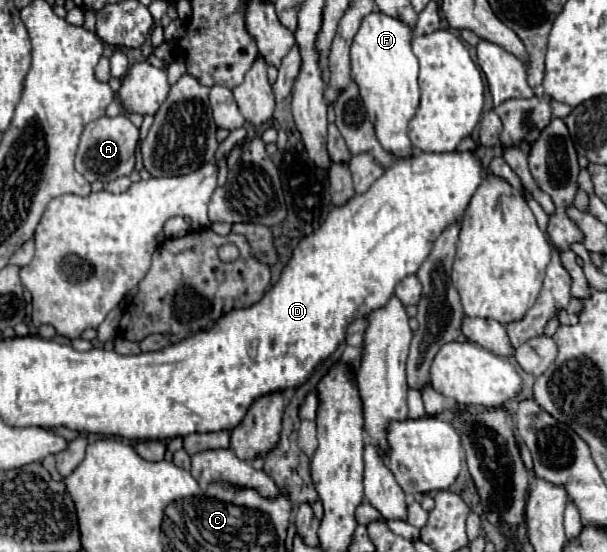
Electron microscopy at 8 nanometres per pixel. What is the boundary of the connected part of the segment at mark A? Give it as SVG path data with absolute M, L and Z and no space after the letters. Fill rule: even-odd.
M123 114L115 118L103 116L99 120L93 120L85 126L81 134L81 142L79 142L79 150L75 158L75 170L83 174L87 182L99 180L103 182L103 186L107 186L107 182L119 176L129 176L135 168L137 140L139 140L139 128L135 128L131 120Z

